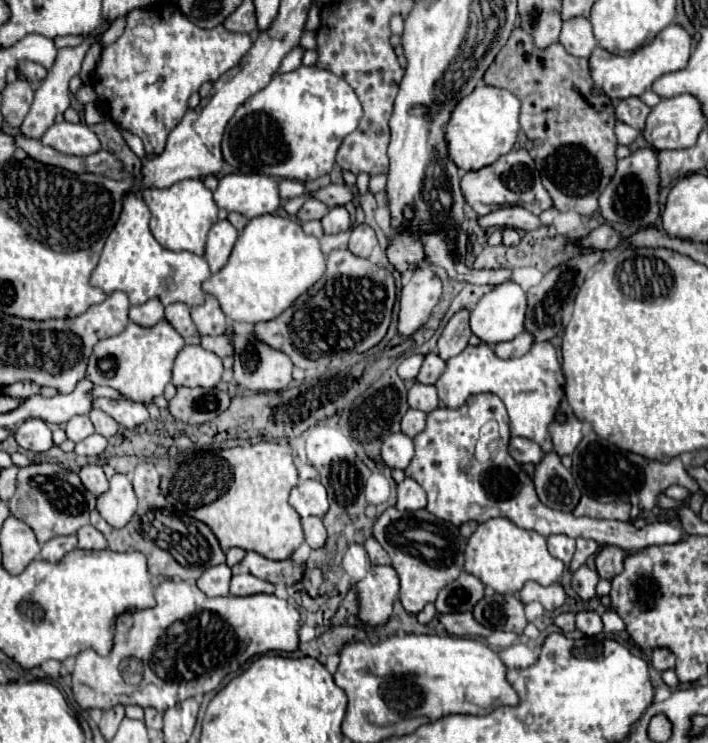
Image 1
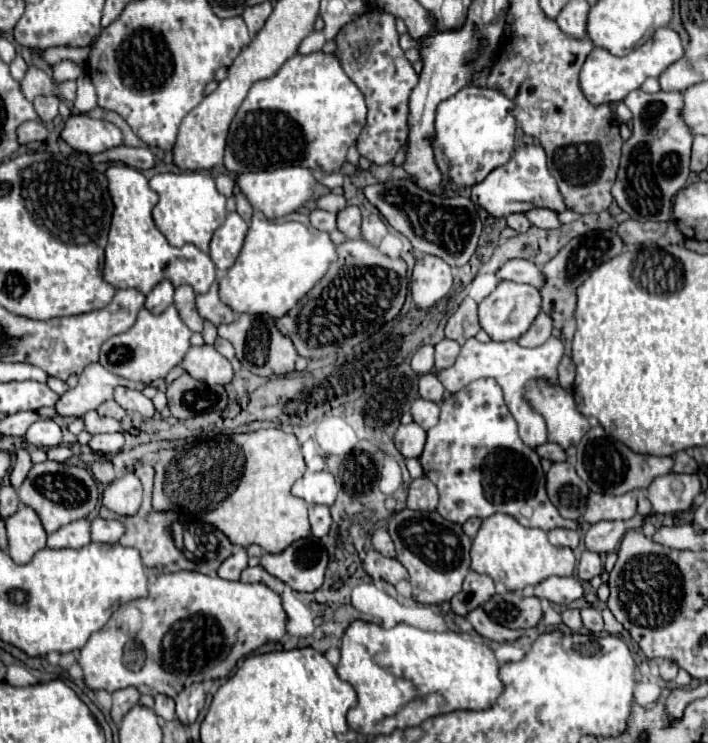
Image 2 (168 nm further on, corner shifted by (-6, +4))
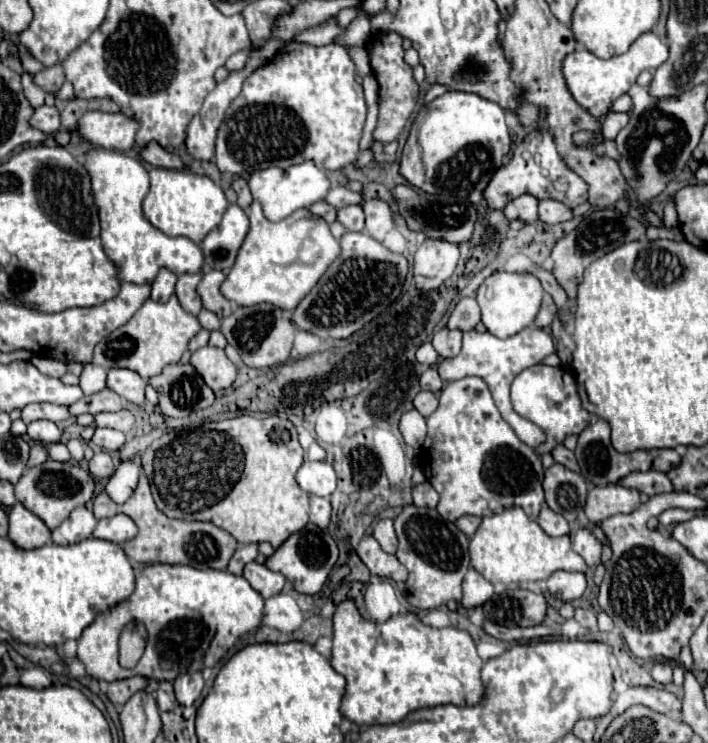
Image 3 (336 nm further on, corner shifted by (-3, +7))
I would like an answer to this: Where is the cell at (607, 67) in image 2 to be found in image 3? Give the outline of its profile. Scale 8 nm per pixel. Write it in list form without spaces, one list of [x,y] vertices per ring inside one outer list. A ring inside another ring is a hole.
[[[644,33],[632,43],[632,47],[624,55],[618,55],[618,57],[612,57],[612,59],[600,59],[600,57],[592,55],[590,51],[578,47],[576,51],[572,51],[570,55],[564,57],[562,73],[564,73],[564,79],[566,79],[568,91],[578,101],[578,105],[602,123],[606,119],[608,111],[612,109],[612,103],[620,95],[628,93],[628,89],[636,83],[636,77],[644,69],[660,67],[666,59],[668,59],[668,45],[662,43],[660,37],[656,37],[654,33]]]

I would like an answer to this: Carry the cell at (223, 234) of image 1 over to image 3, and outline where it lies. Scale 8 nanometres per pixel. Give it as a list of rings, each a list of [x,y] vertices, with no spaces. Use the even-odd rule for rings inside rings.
[[[230,205],[216,229],[200,243],[204,253],[204,265],[208,269],[228,271],[238,255],[238,249],[248,233],[248,215],[238,205]]]

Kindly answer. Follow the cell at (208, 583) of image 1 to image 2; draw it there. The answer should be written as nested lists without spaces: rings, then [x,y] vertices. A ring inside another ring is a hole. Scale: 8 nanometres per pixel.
[[[239,548],[235,554],[231,554],[217,570],[217,576],[223,580],[239,580],[239,574],[247,566],[247,552],[245,548]]]

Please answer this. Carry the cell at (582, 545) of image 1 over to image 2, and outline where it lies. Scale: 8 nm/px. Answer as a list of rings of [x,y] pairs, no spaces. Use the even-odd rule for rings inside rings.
[[[635,514],[631,520],[613,520],[613,522],[597,522],[591,524],[585,532],[585,548],[597,554],[609,554],[617,550],[623,534],[629,528],[641,528],[645,516]]]

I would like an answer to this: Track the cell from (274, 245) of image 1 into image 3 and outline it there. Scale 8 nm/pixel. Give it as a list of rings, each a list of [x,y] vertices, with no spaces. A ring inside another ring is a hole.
[[[254,201],[248,209],[248,217],[250,231],[220,291],[226,299],[238,305],[272,303],[280,309],[292,311],[310,293],[312,285],[316,285],[328,265],[340,255],[340,243],[332,237],[328,223],[318,215],[272,223],[262,215],[262,205]]]

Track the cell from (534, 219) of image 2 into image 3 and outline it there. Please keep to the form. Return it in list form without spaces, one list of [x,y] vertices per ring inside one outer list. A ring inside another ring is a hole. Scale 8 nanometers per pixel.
[[[544,199],[540,201],[540,221],[548,223],[548,225],[556,225],[556,223],[562,223],[562,221],[570,221],[574,215],[572,215],[572,209],[568,209],[564,203],[560,201],[552,201],[552,199]]]

